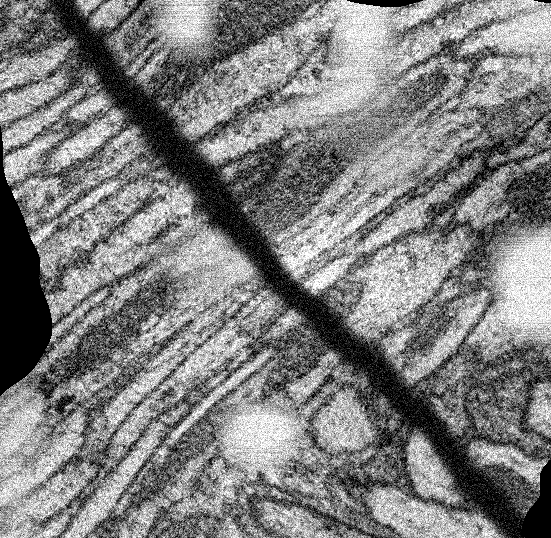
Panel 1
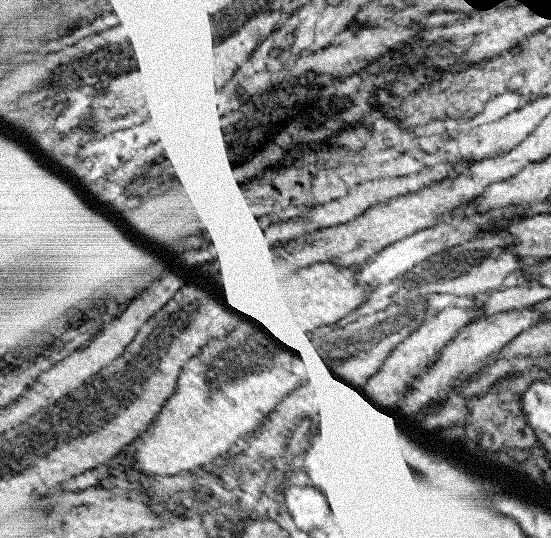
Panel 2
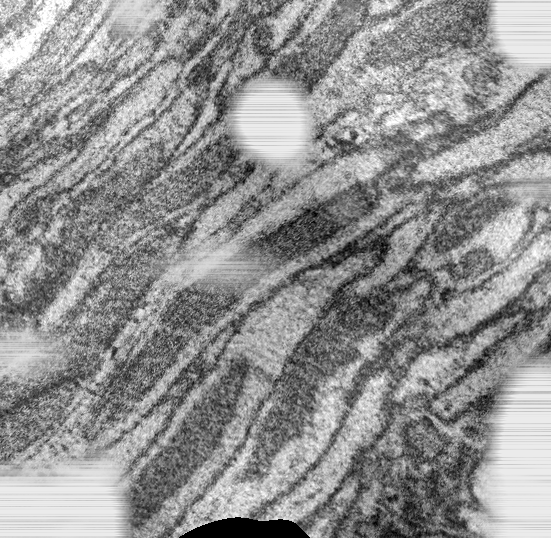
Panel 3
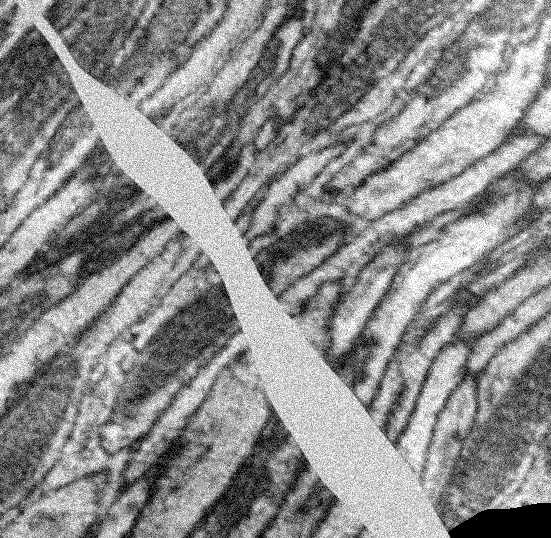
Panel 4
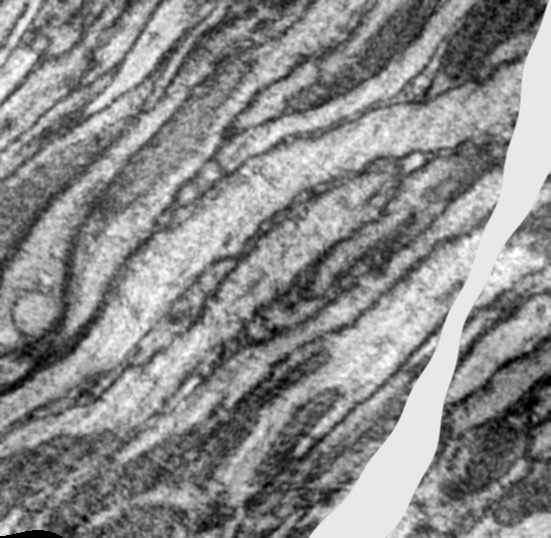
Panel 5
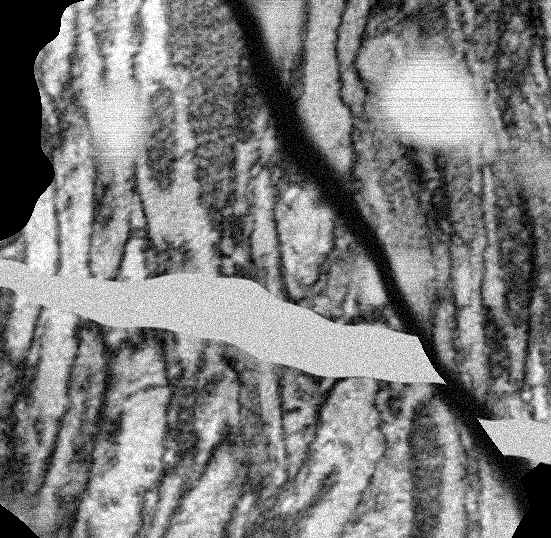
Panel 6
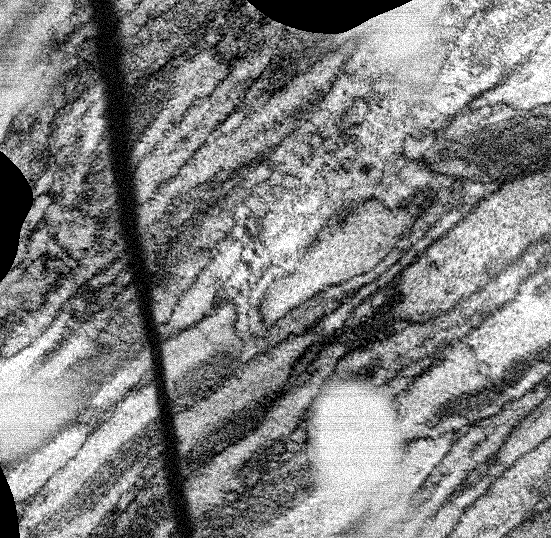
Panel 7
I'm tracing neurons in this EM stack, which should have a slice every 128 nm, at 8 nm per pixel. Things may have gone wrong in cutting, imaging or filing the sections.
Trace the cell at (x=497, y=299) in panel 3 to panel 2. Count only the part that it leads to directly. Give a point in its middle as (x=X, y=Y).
(x=526, y=295)

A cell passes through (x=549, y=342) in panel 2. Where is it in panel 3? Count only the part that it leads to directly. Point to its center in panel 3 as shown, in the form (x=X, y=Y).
(x=502, y=361)

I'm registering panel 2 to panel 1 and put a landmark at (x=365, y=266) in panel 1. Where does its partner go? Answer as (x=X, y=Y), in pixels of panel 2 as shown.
(x=332, y=248)

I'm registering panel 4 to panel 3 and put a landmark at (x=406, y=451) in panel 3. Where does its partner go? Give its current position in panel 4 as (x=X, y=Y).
(x=453, y=432)

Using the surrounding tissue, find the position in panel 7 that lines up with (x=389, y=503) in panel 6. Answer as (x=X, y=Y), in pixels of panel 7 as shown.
(x=409, y=107)

